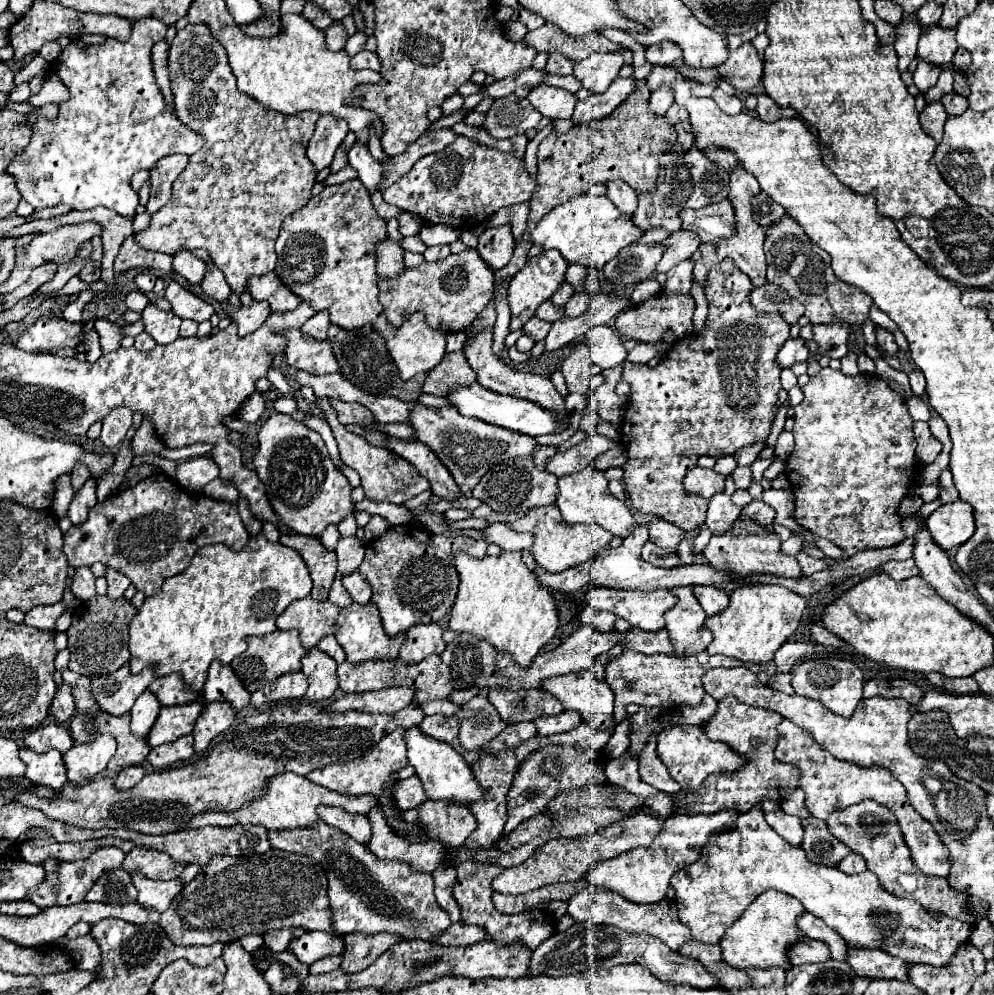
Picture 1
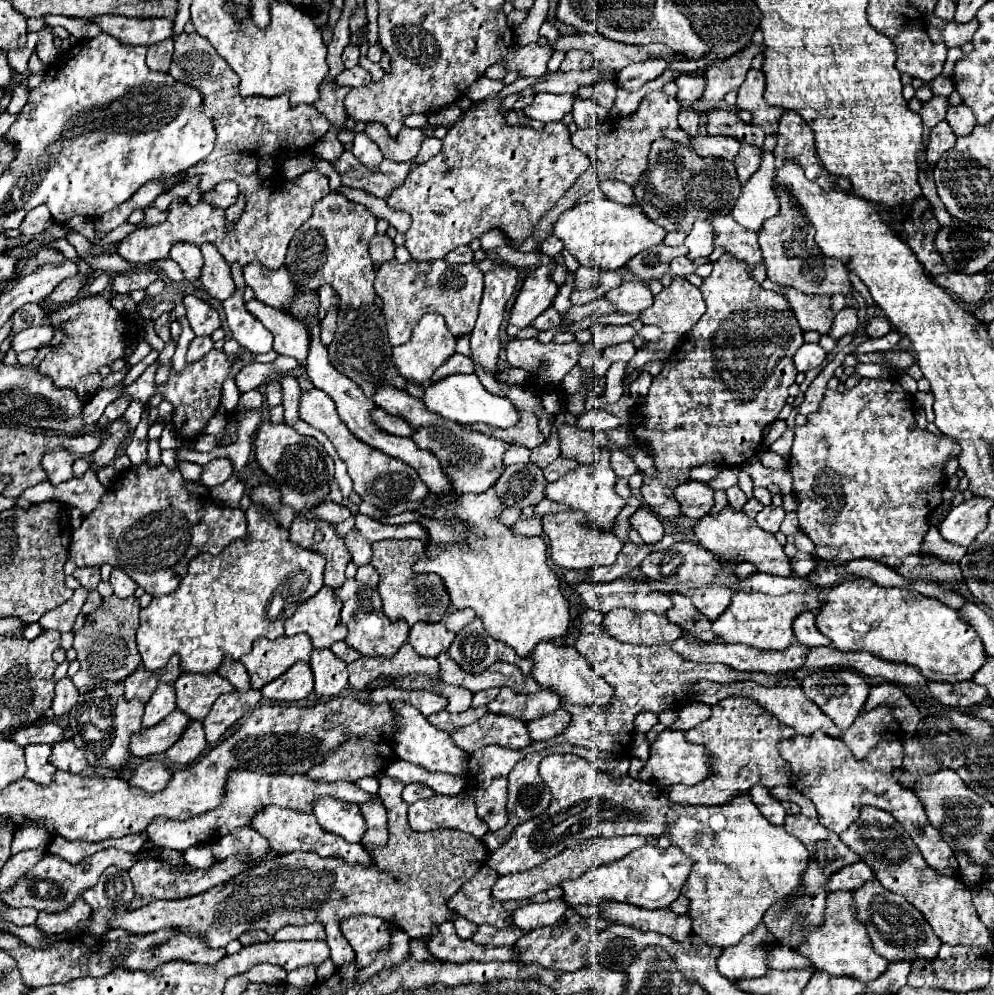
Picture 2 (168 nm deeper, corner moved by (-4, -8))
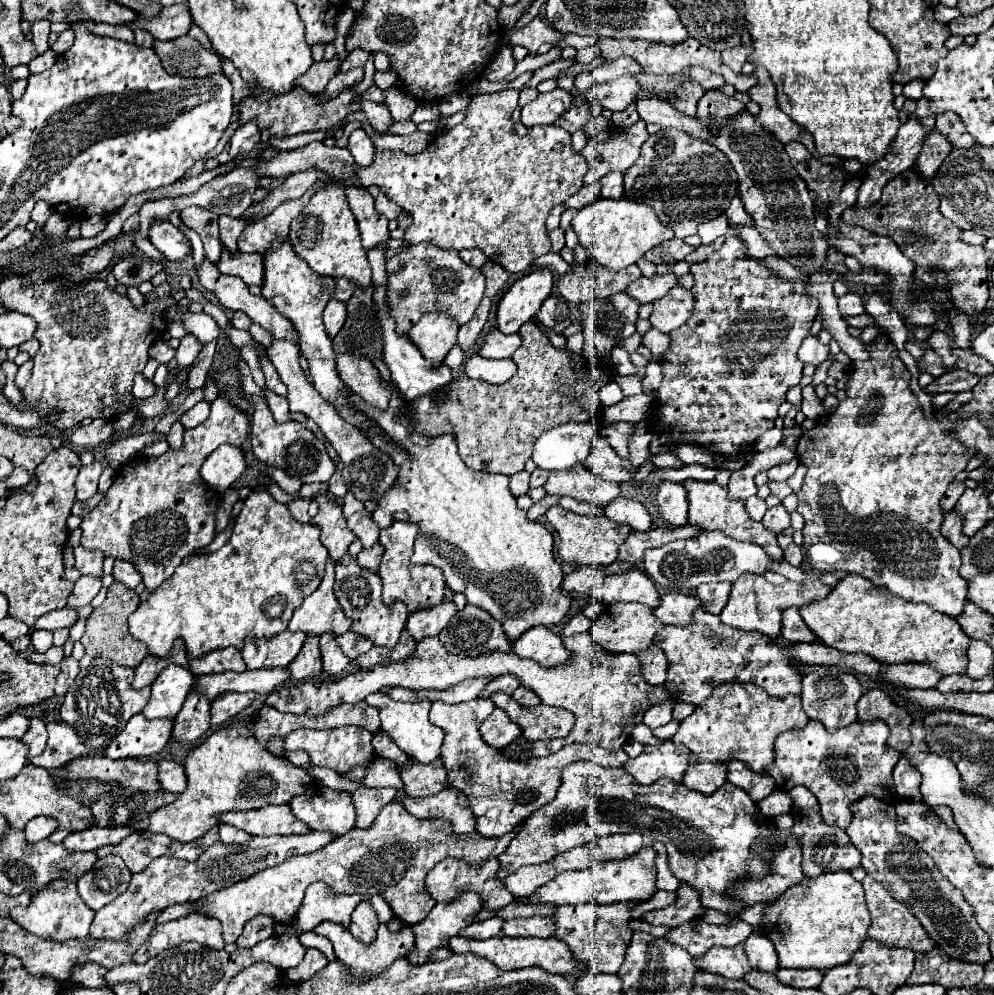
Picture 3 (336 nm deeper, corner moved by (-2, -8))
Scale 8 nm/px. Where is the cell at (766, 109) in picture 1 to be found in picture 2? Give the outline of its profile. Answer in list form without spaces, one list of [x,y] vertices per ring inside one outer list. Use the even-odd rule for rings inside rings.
[[[784,110],[780,122],[778,122],[778,144],[774,148],[776,160],[784,160],[784,156],[792,156],[796,160],[808,180],[814,180],[822,188],[836,188],[834,176],[818,164],[816,152],[814,152],[814,134],[810,126],[806,124],[800,114],[792,110]]]

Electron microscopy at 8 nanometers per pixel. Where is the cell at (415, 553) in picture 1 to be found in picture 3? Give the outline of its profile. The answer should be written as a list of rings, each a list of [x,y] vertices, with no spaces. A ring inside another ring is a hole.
[[[394,522],[392,526],[388,526],[380,532],[380,544],[384,546],[384,556],[382,556],[378,574],[384,584],[384,590],[382,590],[384,604],[390,606],[390,604],[394,604],[394,600],[402,600],[410,612],[440,604],[444,600],[444,588],[446,588],[440,568],[430,566],[430,564],[416,566],[410,562],[416,536],[418,536],[418,526],[410,524],[410,522]]]

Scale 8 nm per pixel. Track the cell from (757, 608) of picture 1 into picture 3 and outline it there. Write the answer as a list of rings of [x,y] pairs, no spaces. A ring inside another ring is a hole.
[[[746,574],[740,576],[734,584],[732,584],[732,592],[730,592],[730,600],[726,604],[726,608],[720,614],[720,620],[732,628],[744,628],[744,630],[758,630],[770,638],[778,638],[780,634],[780,626],[782,626],[782,612],[788,606],[802,606],[806,602],[814,602],[814,600],[822,600],[828,596],[832,588],[826,586],[816,574],[808,576],[808,584],[804,582],[784,582],[780,586],[770,584],[764,576],[758,574]]]

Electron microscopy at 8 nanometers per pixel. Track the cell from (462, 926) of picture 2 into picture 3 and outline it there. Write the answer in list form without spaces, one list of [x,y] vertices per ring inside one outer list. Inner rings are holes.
[[[492,916],[488,920],[482,920],[482,922],[474,922],[466,928],[462,928],[460,936],[464,938],[502,938],[504,932],[502,932],[502,926],[504,926],[504,920],[498,918],[498,916]]]

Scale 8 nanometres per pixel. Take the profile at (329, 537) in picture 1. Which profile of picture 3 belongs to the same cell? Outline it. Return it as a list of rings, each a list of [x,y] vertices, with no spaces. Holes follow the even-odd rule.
[[[348,492],[348,494],[344,496],[344,516],[348,518],[350,514],[354,514],[354,512],[362,510],[366,511],[364,504],[360,502],[360,500],[356,500],[352,492]]]

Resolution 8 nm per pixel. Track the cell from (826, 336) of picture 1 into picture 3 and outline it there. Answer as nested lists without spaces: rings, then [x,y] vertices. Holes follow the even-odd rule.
[[[848,292],[838,298],[838,306],[842,316],[858,316],[864,314],[864,302],[856,292]]]

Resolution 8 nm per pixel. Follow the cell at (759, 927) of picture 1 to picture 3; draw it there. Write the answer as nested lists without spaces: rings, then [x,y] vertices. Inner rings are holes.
[[[742,944],[734,948],[714,946],[704,956],[694,958],[694,966],[702,972],[720,974],[724,978],[744,978],[744,974],[752,970],[746,960]]]

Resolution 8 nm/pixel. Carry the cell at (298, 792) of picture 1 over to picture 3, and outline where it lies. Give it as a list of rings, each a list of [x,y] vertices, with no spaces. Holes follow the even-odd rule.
[[[232,720],[232,722],[224,724],[222,728],[212,732],[212,736],[208,736],[200,746],[192,748],[186,756],[184,768],[186,768],[186,778],[188,778],[186,792],[180,794],[178,800],[174,800],[172,804],[152,812],[150,814],[150,828],[148,828],[150,832],[166,832],[170,838],[180,840],[180,842],[198,840],[214,824],[220,824],[216,820],[216,814],[230,812],[230,810],[264,808],[270,804],[288,804],[294,796],[300,796],[302,792],[306,792],[306,788],[310,784],[314,784],[314,778],[306,770],[294,766],[292,762],[288,762],[284,758],[276,758],[270,752],[262,750],[258,740],[252,736],[252,732],[246,728],[246,724],[240,720]]]

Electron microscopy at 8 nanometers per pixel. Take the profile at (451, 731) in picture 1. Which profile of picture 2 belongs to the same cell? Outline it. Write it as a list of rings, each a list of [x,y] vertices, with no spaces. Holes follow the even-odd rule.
[[[490,712],[470,726],[456,728],[454,732],[450,732],[450,738],[466,754],[474,754],[476,750],[490,744],[512,748],[512,750],[522,750],[528,744],[532,744],[526,724],[520,724],[520,720],[512,720],[508,716],[496,716]]]

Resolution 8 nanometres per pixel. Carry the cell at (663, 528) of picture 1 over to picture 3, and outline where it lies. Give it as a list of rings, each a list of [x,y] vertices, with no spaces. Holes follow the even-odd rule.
[[[624,494],[614,498],[602,512],[618,524],[628,524],[634,532],[646,532],[652,528],[652,518],[646,512],[644,504]]]

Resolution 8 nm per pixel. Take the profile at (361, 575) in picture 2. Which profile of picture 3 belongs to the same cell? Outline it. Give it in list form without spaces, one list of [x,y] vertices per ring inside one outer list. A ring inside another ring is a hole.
[[[376,542],[372,548],[362,548],[356,558],[358,558],[358,562],[362,562],[362,566],[366,570],[378,570],[382,554],[384,554],[384,546],[380,542]]]

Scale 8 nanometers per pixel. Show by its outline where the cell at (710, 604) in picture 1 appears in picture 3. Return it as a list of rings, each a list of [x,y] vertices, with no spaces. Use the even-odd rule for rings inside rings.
[[[716,582],[716,584],[700,584],[698,586],[698,598],[706,610],[712,614],[720,614],[726,606],[726,600],[730,596],[730,584],[728,582]]]

